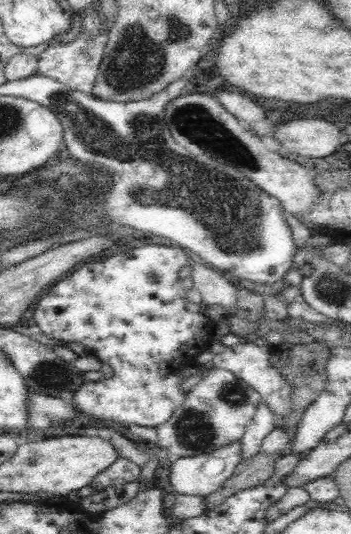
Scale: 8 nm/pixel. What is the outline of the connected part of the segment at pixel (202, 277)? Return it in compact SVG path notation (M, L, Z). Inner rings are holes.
M200 263L190 264L192 266L193 288L200 292L204 302L208 306L218 304L230 312L237 303L237 286L222 277L221 272L216 272L212 267Z

